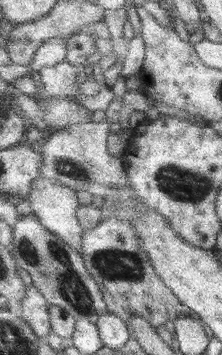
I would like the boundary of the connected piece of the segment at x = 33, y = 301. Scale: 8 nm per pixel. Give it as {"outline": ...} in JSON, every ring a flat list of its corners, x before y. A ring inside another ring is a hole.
{"outline":[[35,287,26,288,26,299,21,301,20,316,31,324,39,337,48,337,53,331,49,311,49,300,42,296,42,292]]}

